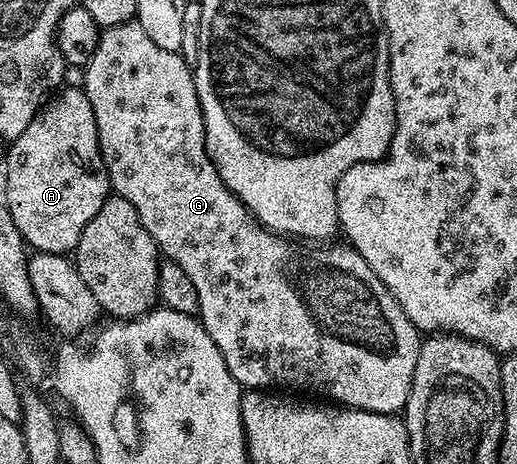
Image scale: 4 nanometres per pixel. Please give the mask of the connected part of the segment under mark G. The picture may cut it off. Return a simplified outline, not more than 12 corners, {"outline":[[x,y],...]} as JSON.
{"outline":[[84,65],[109,183],[245,390],[392,416],[422,337],[348,242],[263,227],[193,69]]}

